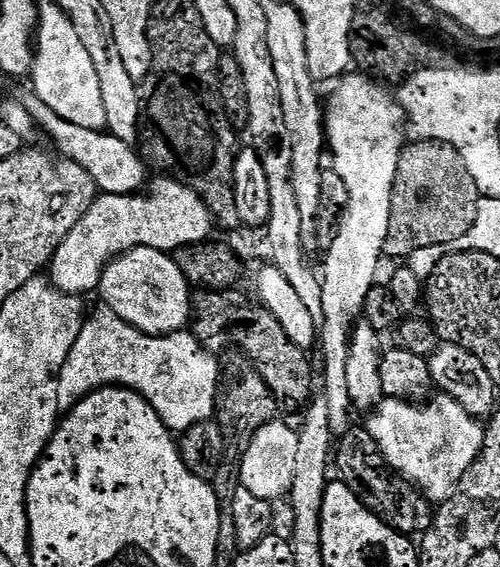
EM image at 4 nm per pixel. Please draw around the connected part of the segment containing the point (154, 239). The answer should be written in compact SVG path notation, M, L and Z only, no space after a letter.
M172 178L161 179L165 180L157 180L154 184L152 181L144 194L98 195L53 255L51 282L60 292L70 292L73 296L96 293L109 262L132 248L154 248L172 253L179 247L203 245L210 239L209 231L214 231L215 221L207 205L185 184Z

